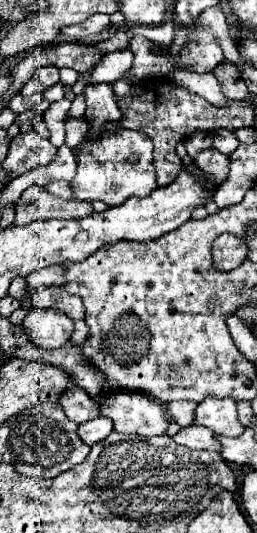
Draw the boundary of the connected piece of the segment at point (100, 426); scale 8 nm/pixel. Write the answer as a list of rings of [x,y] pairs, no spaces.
[[[99,416],[95,420],[89,420],[89,422],[81,424],[79,426],[79,436],[85,444],[93,446],[93,444],[105,440],[111,434],[111,430],[113,430],[113,420],[105,418],[105,416]]]

